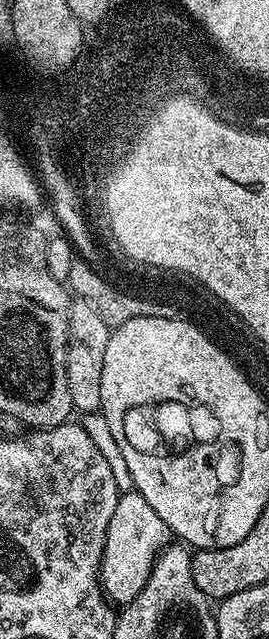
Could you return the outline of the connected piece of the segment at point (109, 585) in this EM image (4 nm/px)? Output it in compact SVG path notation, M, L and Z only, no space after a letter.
M135 491L122 492L115 503L115 512L111 515L111 523L107 523L107 539L103 543L99 574L101 592L114 606L124 607L132 603L135 595L139 595L139 591L143 591L151 573L151 567L156 563L162 549L170 544L170 541L171 534L167 523L163 523L163 519L159 519L159 515L153 510L151 503L147 503L147 499L143 499L143 495L139 495Z

